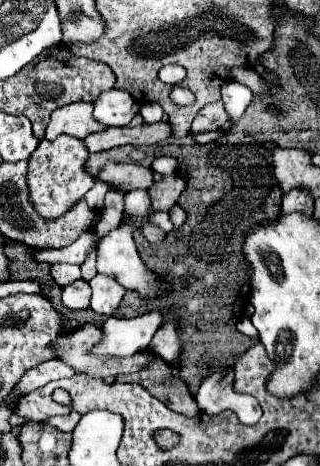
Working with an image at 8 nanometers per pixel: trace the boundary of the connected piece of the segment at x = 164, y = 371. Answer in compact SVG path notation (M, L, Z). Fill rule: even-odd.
M155 355L147 367L143 367L139 373L129 375L117 375L117 383L141 383L153 397L163 401L171 411L181 413L185 417L195 417L199 413L199 407L195 399L183 397L181 389L187 389L185 381L179 375L177 367L167 365L159 355Z

